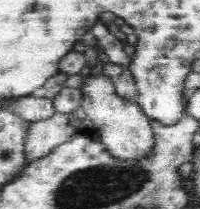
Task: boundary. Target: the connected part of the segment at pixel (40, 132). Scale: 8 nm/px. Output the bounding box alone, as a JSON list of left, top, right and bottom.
[25,112,77,163]

